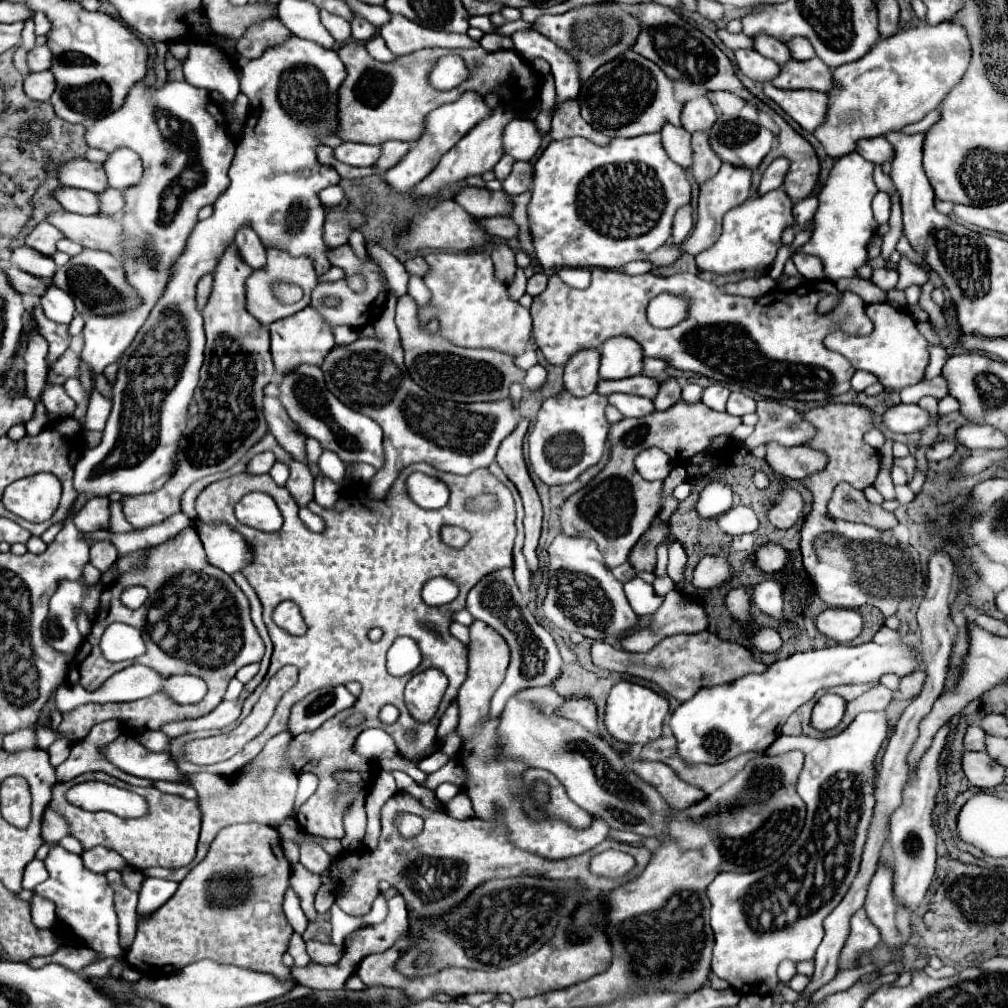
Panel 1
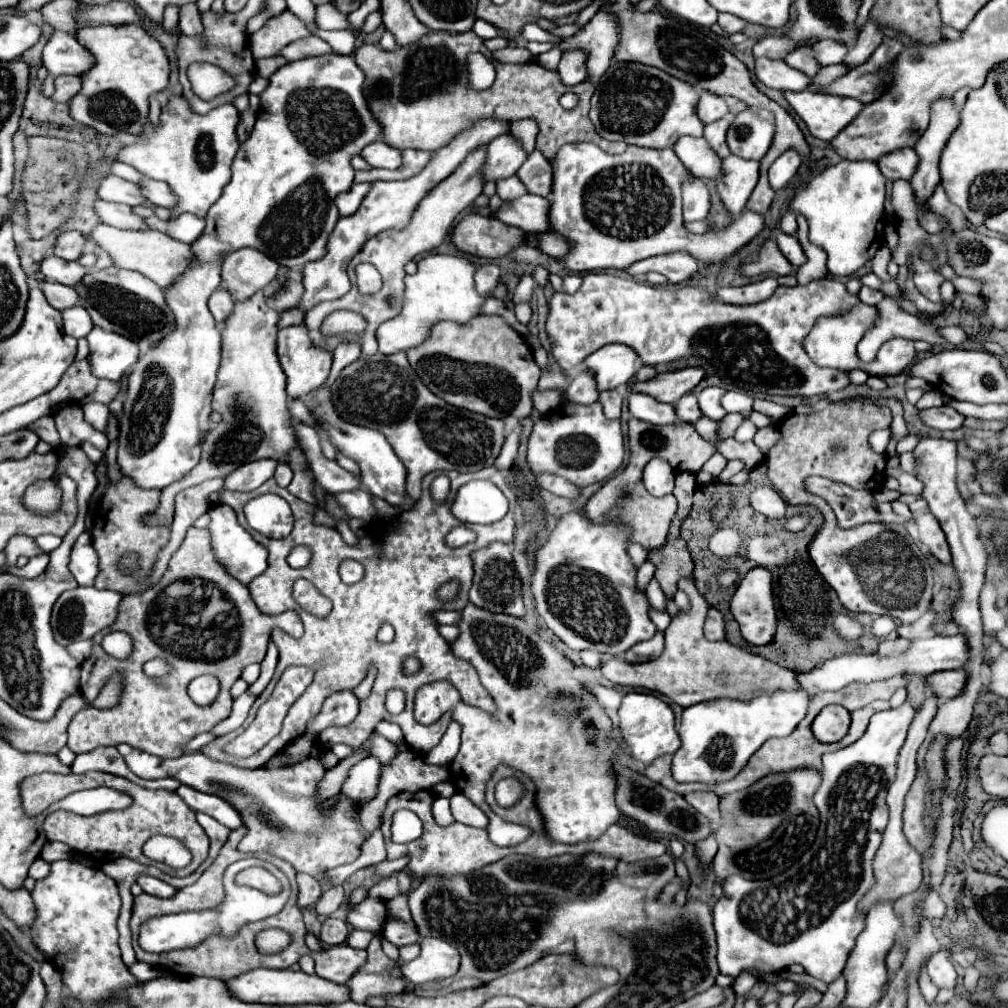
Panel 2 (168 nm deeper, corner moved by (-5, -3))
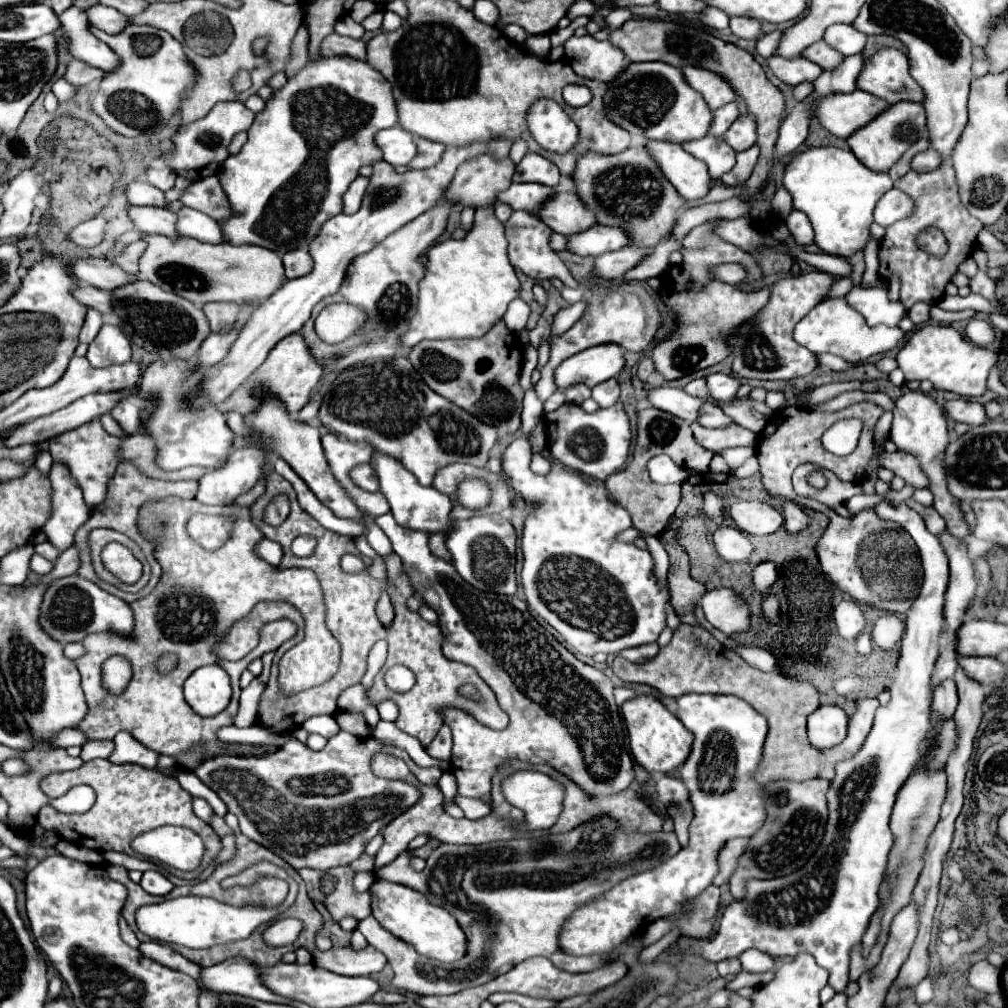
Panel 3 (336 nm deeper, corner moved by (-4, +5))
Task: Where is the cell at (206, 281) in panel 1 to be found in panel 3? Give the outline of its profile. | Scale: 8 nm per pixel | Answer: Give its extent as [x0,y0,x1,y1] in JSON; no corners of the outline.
[202,301,240,331]

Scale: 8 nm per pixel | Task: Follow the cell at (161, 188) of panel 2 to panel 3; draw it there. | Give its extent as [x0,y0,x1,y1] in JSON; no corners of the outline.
[180,177,230,221]

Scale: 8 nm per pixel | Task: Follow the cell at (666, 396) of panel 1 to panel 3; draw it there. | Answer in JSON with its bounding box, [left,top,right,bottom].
[698,405,732,427]

